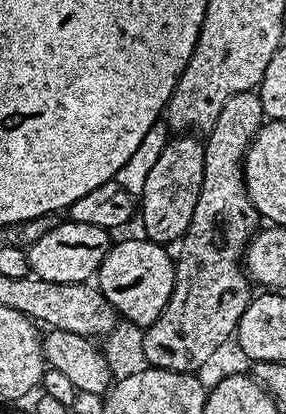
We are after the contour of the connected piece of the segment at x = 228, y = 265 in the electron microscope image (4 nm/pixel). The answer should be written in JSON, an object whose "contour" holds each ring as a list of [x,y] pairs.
{"contour":[[[258,91],[233,94],[225,106],[221,106],[221,114],[217,114],[217,122],[213,122],[211,131],[206,133],[204,143],[204,178],[201,183],[201,194],[194,207],[192,221],[178,245],[179,256],[175,260],[175,285],[173,294],[165,306],[165,310],[145,329],[144,358],[153,368],[164,368],[174,372],[198,373],[219,352],[219,347],[234,337],[239,327],[241,314],[251,305],[253,299],[252,281],[245,267],[247,245],[251,243],[261,224],[259,212],[249,198],[247,183],[243,177],[243,159],[259,129],[263,127],[265,117]]]}

